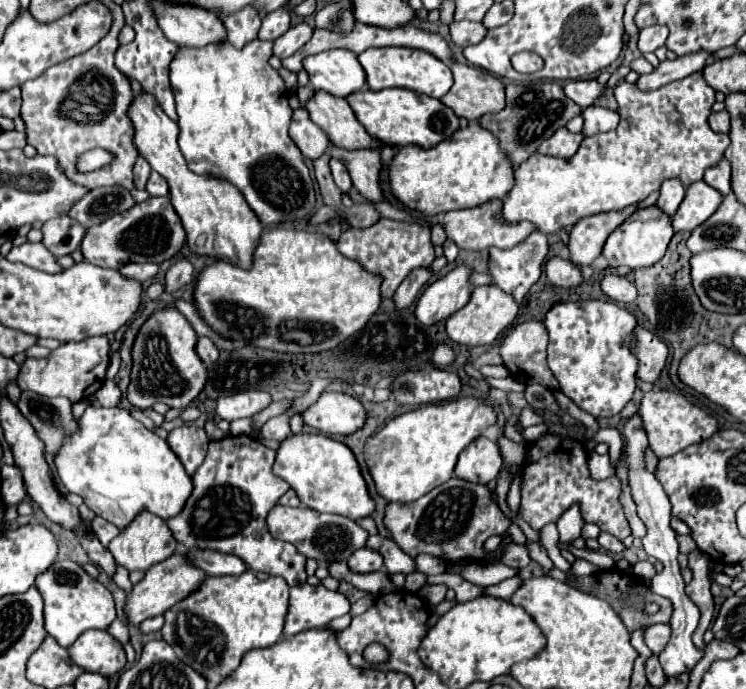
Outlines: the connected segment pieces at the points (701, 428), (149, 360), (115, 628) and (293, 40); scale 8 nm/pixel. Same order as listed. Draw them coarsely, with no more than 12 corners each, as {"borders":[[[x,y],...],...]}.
{"borders":[[[678,390],[644,392],[638,414],[658,458],[718,432]],[[158,310],[132,348],[126,398],[186,408],[208,380],[196,332]],[[116,618],[108,633],[120,643],[130,641],[129,628]],[[300,22],[274,42],[274,54],[288,58],[310,40],[312,26]]]}

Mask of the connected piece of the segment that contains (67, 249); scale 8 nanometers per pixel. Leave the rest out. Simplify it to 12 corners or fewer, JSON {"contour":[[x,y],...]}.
{"contour":[[70,216],[46,220],[42,244],[64,256],[78,250],[84,228]]}

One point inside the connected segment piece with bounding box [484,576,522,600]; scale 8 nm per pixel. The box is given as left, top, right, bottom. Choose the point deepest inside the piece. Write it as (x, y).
(505, 589)

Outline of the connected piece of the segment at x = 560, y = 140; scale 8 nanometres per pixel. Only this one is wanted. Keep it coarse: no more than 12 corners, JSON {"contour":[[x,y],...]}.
{"contour":[[560,128],[538,148],[540,154],[570,158],[582,134]]}

